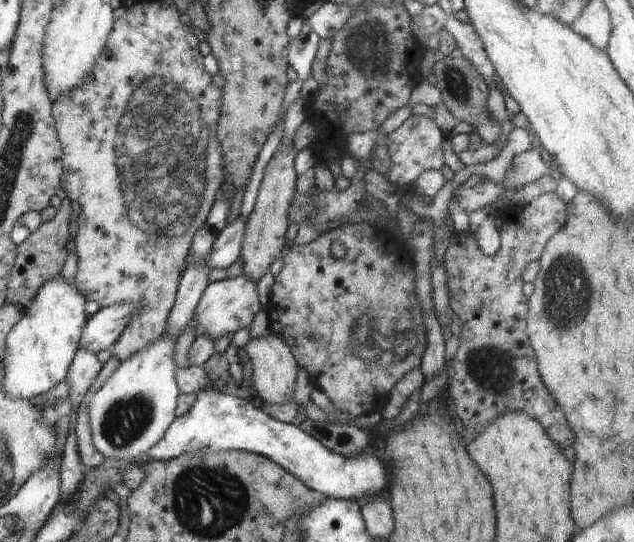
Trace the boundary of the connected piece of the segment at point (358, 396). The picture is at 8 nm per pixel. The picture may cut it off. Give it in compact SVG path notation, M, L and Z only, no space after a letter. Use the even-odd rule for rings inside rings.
M367 222L355 224L343 224L320 234L315 240L304 245L296 245L290 243L284 250L281 258L283 267L279 274L275 275L275 281L271 288L270 300L265 308L267 320L270 323L270 330L278 335L283 336L283 342L289 346L291 352L295 355L298 368L305 370L309 374L309 380L315 389L323 389L325 394L329 396L331 404L339 410L339 412L347 412L351 416L358 417L372 413L375 408L379 408L379 402L385 402L390 392L407 374L422 366L422 358L425 356L427 346L427 330L425 328L425 314L423 314L422 302L415 290L415 281L417 280L417 272L411 252L407 245L402 242L386 227L373 226ZM333 244L341 244L345 246L345 256L337 259L331 254L331 246Z

